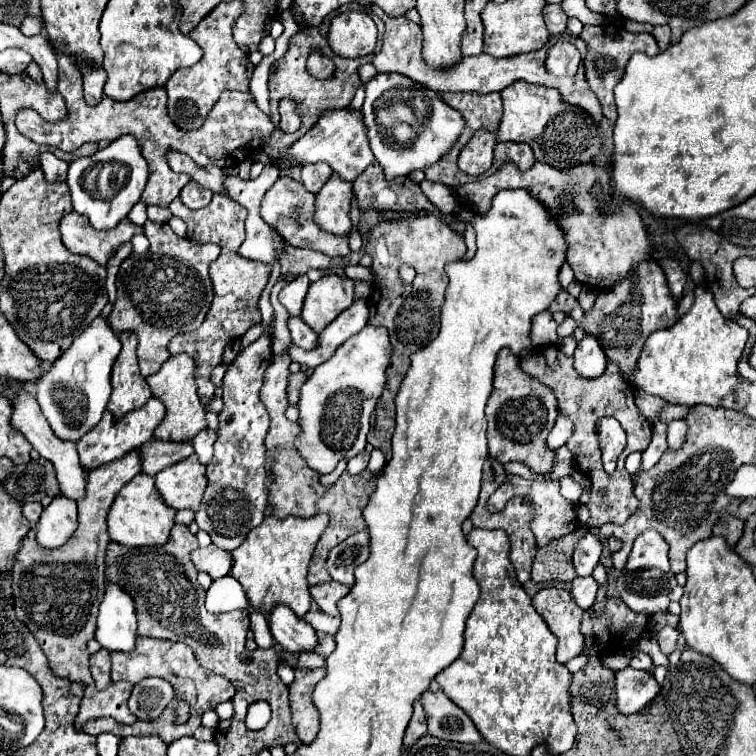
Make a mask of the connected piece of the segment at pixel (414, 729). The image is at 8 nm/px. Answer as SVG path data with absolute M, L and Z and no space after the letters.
M415 701L413 707L415 707L415 711L413 711L413 717L411 717L409 727L407 727L407 731L405 731L405 739L403 739L405 747L411 745L411 743L415 743L421 735L427 733L427 721L425 721L425 711L423 711L421 701Z

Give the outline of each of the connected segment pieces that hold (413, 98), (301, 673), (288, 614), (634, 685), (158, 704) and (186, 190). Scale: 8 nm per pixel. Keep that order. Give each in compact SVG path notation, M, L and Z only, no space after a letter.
M379 73L365 83L365 89L367 97L361 107L363 121L369 129L371 151L389 181L439 163L465 129L463 115L457 109L451 109L435 91L399 73Z
M295 669L295 681L289 685L291 717L295 731L303 743L311 743L319 731L319 713L313 705L313 689L327 675L325 669Z
M275 605L269 613L269 629L273 639L289 653L313 651L317 645L315 629L297 617L287 605Z
M623 669L615 673L615 705L619 713L629 715L641 711L659 693L659 683L647 671Z
M143 679L133 687L133 693L129 697L129 709L133 714L147 721L157 719L163 711L175 699L175 689L169 685L169 681L163 679Z
M189 181L181 189L181 195L179 197L181 197L183 205L187 205L189 209L201 209L201 207L205 207L211 201L213 193L209 189L203 189L201 185L195 185L195 181Z

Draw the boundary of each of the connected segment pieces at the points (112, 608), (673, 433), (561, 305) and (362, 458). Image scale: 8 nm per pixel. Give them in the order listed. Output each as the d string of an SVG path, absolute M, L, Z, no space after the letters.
M109 583L99 607L95 639L109 651L131 653L137 639L137 619L133 599L117 585Z
M683 419L681 421L671 421L669 429L667 429L669 449L681 449L685 439L687 439L687 423Z
M561 289L559 294L557 295L557 299L551 303L551 307L549 307L549 311L551 313L555 313L555 311L563 311L563 313L569 313L577 303L577 299L569 293L565 289Z
M363 451L363 453L355 455L353 459L349 459L349 463L347 463L347 471L349 471L351 475L359 475L361 471L367 469L367 463L369 463L369 451Z

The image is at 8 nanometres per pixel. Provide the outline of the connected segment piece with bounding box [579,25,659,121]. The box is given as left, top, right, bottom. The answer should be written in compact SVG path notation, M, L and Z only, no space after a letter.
M585 25L581 35L579 35L585 43L587 43L587 55L583 59L585 63L585 75L589 81L589 87L595 91L597 99L601 101L603 107L603 115L611 121L617 119L617 107L613 101L613 87L621 81L623 73L625 73L625 65L631 59L633 53L637 51L645 51L647 55L657 55L657 41L653 35L649 33L629 33L625 29L615 29L615 27L593 27L593 25Z

